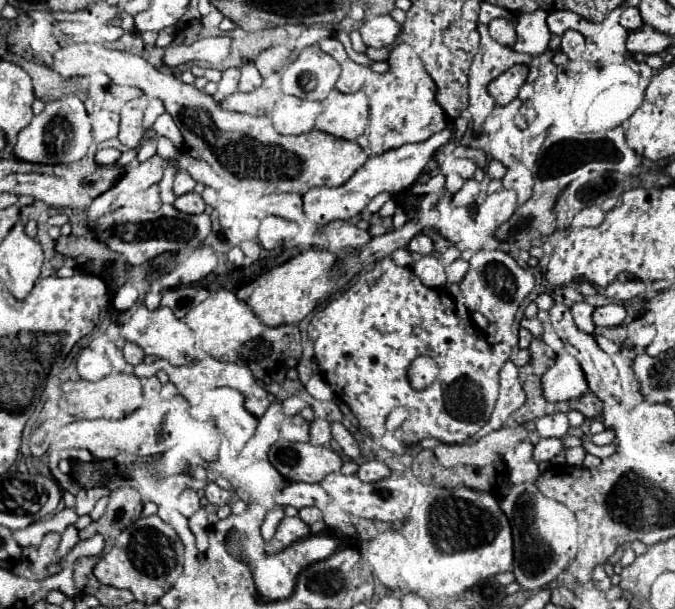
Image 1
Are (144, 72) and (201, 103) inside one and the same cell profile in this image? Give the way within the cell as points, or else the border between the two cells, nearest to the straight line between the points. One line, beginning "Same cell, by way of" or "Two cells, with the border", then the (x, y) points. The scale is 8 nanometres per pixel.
Same cell, by way of (192, 102)

